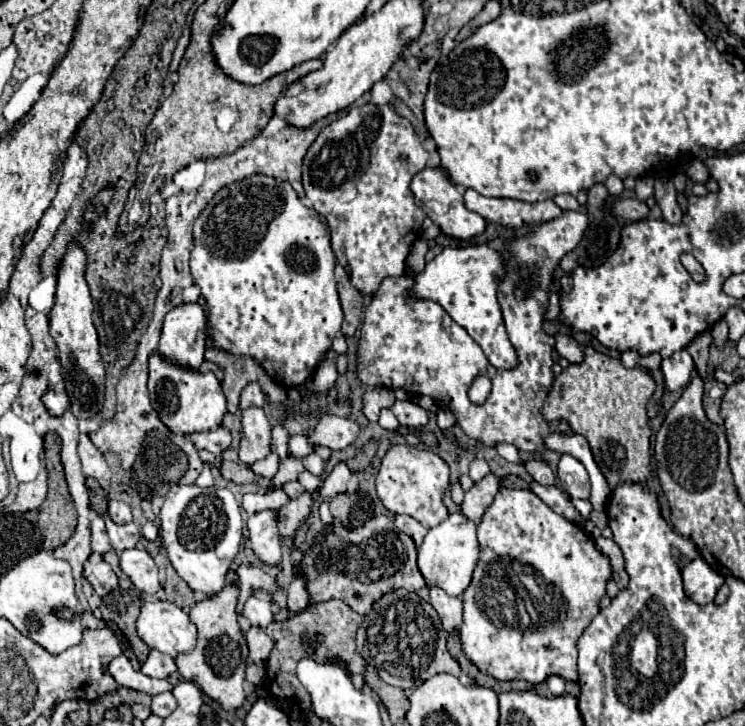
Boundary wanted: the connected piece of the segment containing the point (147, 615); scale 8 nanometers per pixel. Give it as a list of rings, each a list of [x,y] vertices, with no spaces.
[[[169,600],[145,602],[137,618],[137,634],[149,646],[163,654],[177,656],[191,652],[197,642],[197,628],[189,616]]]

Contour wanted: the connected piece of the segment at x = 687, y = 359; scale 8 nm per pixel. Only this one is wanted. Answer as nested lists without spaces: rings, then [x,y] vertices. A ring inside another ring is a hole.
[[[679,350],[675,352],[671,358],[663,360],[663,376],[665,376],[665,384],[669,390],[679,390],[689,382],[689,374],[693,372],[695,364],[693,358],[687,350]]]

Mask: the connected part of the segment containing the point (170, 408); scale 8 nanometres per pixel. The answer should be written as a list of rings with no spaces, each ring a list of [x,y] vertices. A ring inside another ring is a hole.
[[[153,354],[149,358],[149,396],[151,396],[151,406],[159,414],[159,420],[173,434],[215,430],[221,426],[223,414],[227,412],[221,384],[213,372],[201,374],[197,370],[181,368],[177,364],[165,362],[159,354]]]

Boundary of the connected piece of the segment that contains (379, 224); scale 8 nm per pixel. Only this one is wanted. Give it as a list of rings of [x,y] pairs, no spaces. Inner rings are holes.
[[[365,104],[351,108],[325,126],[303,160],[305,194],[313,202],[313,208],[327,218],[335,258],[363,296],[375,294],[383,278],[401,276],[405,272],[405,258],[411,244],[421,236],[421,224],[425,220],[425,212],[415,204],[409,184],[411,178],[425,168],[427,156],[411,122],[399,116],[391,104]]]

